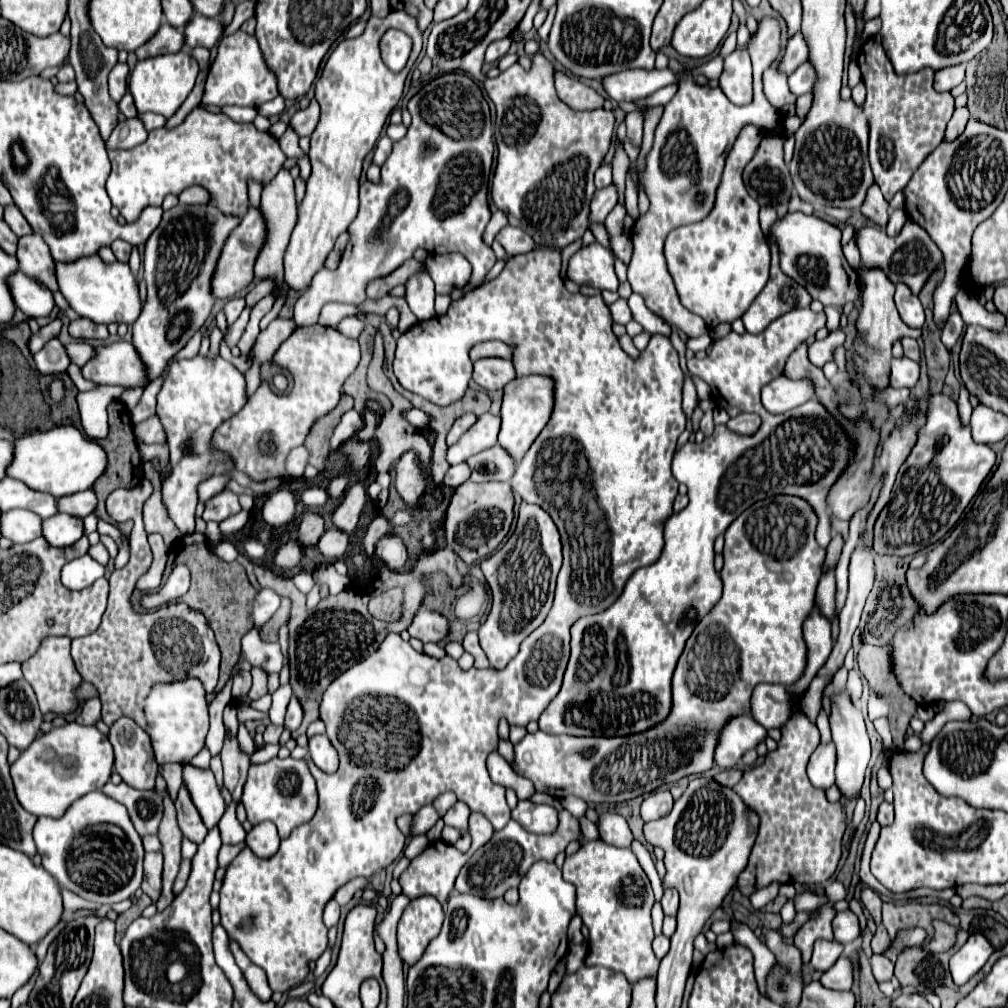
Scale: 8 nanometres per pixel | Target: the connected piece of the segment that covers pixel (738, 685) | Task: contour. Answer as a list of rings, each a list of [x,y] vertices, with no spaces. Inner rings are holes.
[[[774,496],[762,500],[762,504],[752,504],[746,512],[742,512],[730,528],[724,532],[724,566],[720,570],[720,578],[724,584],[722,598],[714,604],[714,608],[698,622],[692,636],[686,642],[686,648],[678,660],[674,680],[672,680],[672,712],[668,720],[654,730],[654,740],[640,746],[654,746],[658,740],[666,740],[676,746],[678,756],[682,758],[682,766],[674,772],[658,778],[658,784],[670,784],[680,780],[682,776],[702,774],[712,768],[712,752],[716,746],[716,738],[720,728],[726,724],[730,716],[750,714],[750,694],[752,688],[760,682],[784,684],[790,686],[798,680],[806,668],[806,644],[802,638],[802,624],[814,608],[814,594],[822,574],[822,562],[826,550],[820,548],[814,540],[818,518],[814,510],[796,496]],[[772,516],[790,516],[792,528],[798,530],[798,536],[786,536],[776,532],[776,524]]]

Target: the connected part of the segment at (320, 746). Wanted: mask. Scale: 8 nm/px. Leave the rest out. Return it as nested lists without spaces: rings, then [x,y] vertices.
[[[322,734],[322,736],[312,736],[310,738],[310,756],[314,760],[314,764],[326,772],[326,774],[334,774],[338,770],[338,754],[334,750],[334,746],[330,744],[330,740]]]

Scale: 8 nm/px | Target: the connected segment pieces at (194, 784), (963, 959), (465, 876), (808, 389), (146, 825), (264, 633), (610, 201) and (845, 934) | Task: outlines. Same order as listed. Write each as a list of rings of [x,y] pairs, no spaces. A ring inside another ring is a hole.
[[[188,764],[188,766],[184,766],[184,782],[190,790],[194,806],[198,808],[198,812],[204,820],[204,826],[208,830],[212,830],[220,822],[220,818],[226,810],[226,802],[220,796],[212,770],[198,770]]]
[[[974,932],[966,940],[966,944],[950,958],[950,972],[956,986],[966,984],[988,960],[988,956],[994,952],[992,944],[984,938],[984,934]]]
[[[562,810],[558,818],[558,828],[552,834],[532,834],[526,832],[518,822],[510,820],[502,830],[494,832],[494,836],[478,848],[472,858],[462,866],[458,878],[456,878],[456,890],[458,892],[470,892],[482,898],[496,898],[504,896],[504,892],[510,886],[518,886],[522,876],[528,872],[528,868],[538,862],[538,860],[554,860],[558,852],[566,850],[568,842],[572,840],[582,840],[578,820],[568,812]]]
[[[786,376],[774,378],[768,386],[762,388],[762,404],[768,412],[786,412],[794,406],[800,406],[814,398],[812,384],[808,380],[790,380]]]
[[[108,782],[102,792],[128,808],[128,816],[138,834],[156,834],[162,820],[162,796],[154,790],[136,790],[128,784]]]
[[[284,598],[284,602],[282,602],[280,608],[278,608],[278,612],[262,626],[260,638],[262,638],[264,642],[272,642],[272,640],[274,640],[272,636],[278,636],[278,628],[280,628],[284,622],[288,622],[288,614],[290,614],[290,602]]]
[[[610,184],[608,188],[596,190],[594,198],[590,202],[590,222],[602,224],[606,220],[606,216],[610,214],[610,210],[616,206],[618,196],[616,196],[616,188]]]
[[[844,910],[844,912],[838,912],[832,920],[832,928],[834,928],[834,940],[842,942],[842,944],[848,944],[856,938],[860,938],[860,928],[858,928],[858,918],[854,912],[850,910]]]

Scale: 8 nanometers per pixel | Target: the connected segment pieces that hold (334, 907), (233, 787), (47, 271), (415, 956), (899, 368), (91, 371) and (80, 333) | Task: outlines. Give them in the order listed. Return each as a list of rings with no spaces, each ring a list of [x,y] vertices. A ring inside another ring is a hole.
[[[332,898],[332,900],[326,904],[326,910],[323,912],[324,924],[326,924],[328,928],[332,928],[332,926],[336,926],[338,918],[340,918],[340,906],[338,906],[338,902]]]
[[[236,738],[224,742],[222,766],[224,766],[224,786],[230,790],[232,800],[240,802],[242,786],[246,782],[246,772],[250,766],[250,756],[240,752]]]
[[[30,234],[30,236],[18,238],[16,260],[18,260],[20,272],[42,282],[52,292],[58,290],[56,276],[54,276],[54,260],[52,260],[50,248],[42,240],[42,236]]]
[[[422,896],[410,900],[398,922],[398,950],[406,964],[416,964],[430,940],[434,940],[442,928],[444,910],[434,896]]]
[[[894,358],[892,360],[892,372],[890,372],[890,386],[892,388],[914,388],[914,384],[918,382],[918,362],[910,360],[910,358]]]
[[[118,340],[94,350],[94,356],[82,366],[82,376],[94,384],[112,384],[112,368],[144,368],[132,342]]]
[[[86,318],[72,320],[68,326],[68,332],[74,338],[98,338],[98,340],[108,338],[108,328],[104,324],[94,324],[92,320],[86,320]]]

